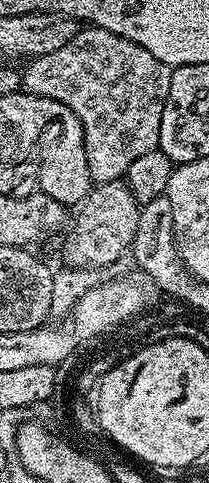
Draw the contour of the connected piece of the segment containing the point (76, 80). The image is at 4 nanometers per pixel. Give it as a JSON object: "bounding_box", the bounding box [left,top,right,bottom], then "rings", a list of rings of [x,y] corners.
{"bounding_box":[21,26,173,184],"rings":[[[94,26],[84,27],[69,42],[65,42],[65,46],[60,46],[59,49],[53,50],[50,54],[36,56],[28,64],[31,65],[29,65],[27,69],[24,67],[21,72],[22,87],[26,89],[26,91],[31,92],[34,96],[53,98],[57,102],[69,106],[69,110],[73,110],[73,114],[77,114],[77,118],[83,127],[85,158],[89,162],[89,174],[95,184],[123,180],[124,177],[126,177],[129,166],[133,166],[133,162],[137,162],[137,158],[141,158],[141,154],[149,154],[158,149],[159,135],[161,134],[161,110],[165,106],[165,98],[169,94],[169,82],[171,81],[171,73],[173,71],[172,65],[161,62],[157,58],[153,58],[153,54],[149,54],[149,50],[137,46],[131,40],[126,40],[124,36],[118,36],[109,30]]]}

